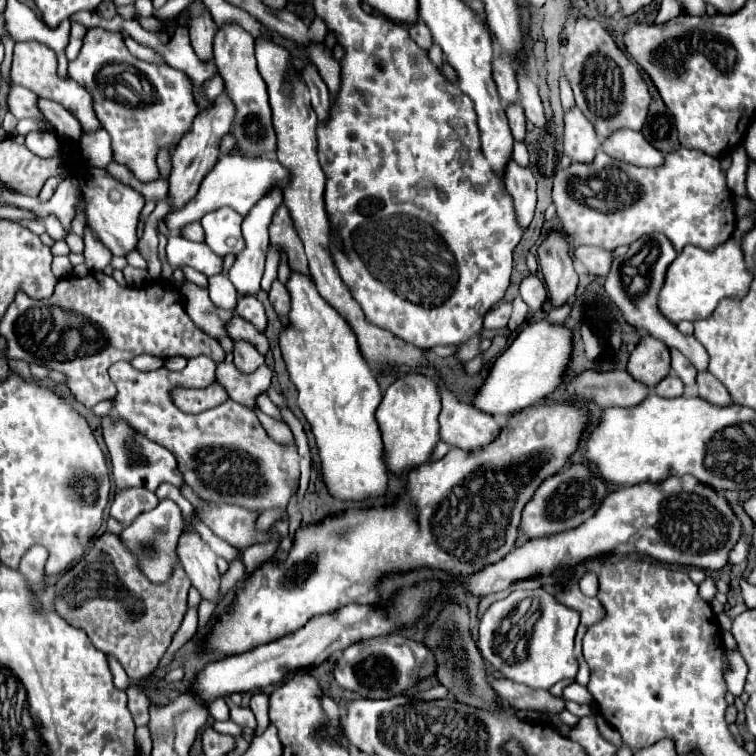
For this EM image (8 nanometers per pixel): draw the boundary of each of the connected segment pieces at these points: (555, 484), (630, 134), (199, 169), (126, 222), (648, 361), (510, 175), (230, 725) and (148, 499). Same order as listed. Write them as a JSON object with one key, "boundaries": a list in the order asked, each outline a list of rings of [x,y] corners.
{"boundaries":[[[[571,464],[557,472],[555,476],[547,478],[535,492],[535,496],[527,502],[521,518],[521,532],[529,538],[543,538],[553,536],[565,530],[573,530],[581,526],[587,518],[595,516],[603,498],[607,496],[609,486],[603,478],[591,472],[587,464]]],[[[619,128],[609,138],[605,138],[603,152],[621,162],[629,162],[645,168],[661,166],[663,162],[663,154],[653,146],[649,146],[649,142],[645,142],[641,132],[629,128]]],[[[225,92],[215,100],[215,106],[209,112],[197,114],[193,122],[193,130],[185,134],[185,142],[181,142],[181,146],[177,146],[177,150],[171,156],[173,170],[169,176],[169,194],[167,194],[171,202],[171,212],[185,206],[185,202],[189,202],[193,194],[197,194],[197,186],[201,184],[201,178],[205,178],[205,174],[209,174],[209,170],[217,162],[219,156],[217,140],[229,132],[231,122],[233,122],[233,104],[229,102],[229,98],[225,98]]],[[[85,168],[85,172],[79,174],[79,184],[83,200],[87,202],[87,224],[97,238],[111,250],[113,256],[127,256],[133,252],[137,246],[137,222],[145,206],[145,198],[133,188],[113,180],[101,168]]],[[[645,334],[641,336],[639,344],[629,356],[627,372],[637,378],[639,382],[645,382],[645,386],[653,388],[657,386],[671,370],[669,366],[669,348],[665,342]]],[[[509,162],[509,170],[505,172],[505,186],[513,198],[517,224],[525,230],[531,224],[535,212],[535,178],[529,168]]],[[[231,719],[226,721],[215,721],[212,727],[220,733],[229,734],[234,737],[240,736],[243,730],[243,727],[237,725]]],[[[145,488],[121,490],[111,504],[111,516],[127,528],[133,524],[133,520],[139,514],[153,510],[157,504],[159,504],[159,498],[151,490],[145,490]]]]}

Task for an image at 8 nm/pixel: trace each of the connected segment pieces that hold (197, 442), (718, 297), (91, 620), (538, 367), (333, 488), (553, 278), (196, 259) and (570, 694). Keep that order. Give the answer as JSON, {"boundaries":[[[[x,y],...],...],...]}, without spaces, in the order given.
{"boundaries":[[[[207,356],[189,358],[187,368],[181,372],[167,368],[141,372],[129,362],[117,362],[109,368],[109,376],[119,390],[109,416],[127,422],[131,430],[167,448],[179,462],[185,482],[201,500],[237,504],[255,512],[287,508],[289,498],[299,488],[299,454],[295,442],[289,446],[273,442],[253,410],[245,410],[245,406],[237,406],[233,400],[199,414],[185,414],[173,404],[171,392],[175,388],[205,388],[215,382],[213,360]]],[[[729,238],[725,244],[717,246],[711,252],[705,252],[697,246],[685,246],[667,270],[665,286],[661,288],[659,310],[673,324],[681,320],[703,320],[713,314],[713,310],[723,298],[741,300],[749,292],[751,280],[753,274],[747,270],[741,244],[735,238]]],[[[105,532],[95,540],[93,548],[57,580],[55,612],[71,626],[85,630],[97,650],[117,658],[131,680],[139,680],[155,672],[169,648],[187,612],[189,588],[191,582],[179,560],[173,564],[167,582],[153,584],[145,578],[137,558],[127,550],[121,536]]],[[[539,320],[529,324],[517,334],[511,346],[495,360],[489,378],[473,398],[473,406],[491,416],[513,414],[541,402],[545,396],[555,392],[563,382],[569,368],[573,352],[573,332],[563,324],[553,324],[549,320]]],[[[291,272],[287,282],[291,292],[291,312],[289,320],[293,326],[289,330],[283,328],[279,336],[281,354],[285,358],[291,382],[297,386],[299,398],[297,404],[305,414],[307,422],[311,424],[311,432],[315,436],[319,458],[321,458],[321,476],[327,486],[327,492],[343,502],[363,502],[371,498],[381,498],[387,494],[387,468],[383,464],[383,450],[381,450],[381,434],[377,434],[377,422],[373,422],[373,414],[381,402],[379,384],[369,372],[369,366],[357,346],[357,338],[347,322],[337,316],[337,310],[329,306],[317,292],[315,284],[307,280],[303,274]]],[[[549,230],[537,254],[543,280],[549,292],[549,300],[557,308],[565,304],[577,288],[577,272],[571,262],[569,242],[565,240],[565,234],[561,230]]],[[[173,234],[167,242],[167,260],[171,266],[181,266],[187,264],[195,268],[197,272],[205,274],[207,278],[222,272],[223,258],[213,254],[207,244],[199,242],[189,242],[177,234]]],[[[577,682],[569,684],[565,690],[563,690],[563,700],[573,700],[577,704],[593,704],[593,696],[589,694],[589,690]]]]}

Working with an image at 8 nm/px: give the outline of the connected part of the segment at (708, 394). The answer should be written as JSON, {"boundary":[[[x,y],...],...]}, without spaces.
{"boundary":[[[703,370],[697,374],[697,388],[699,388],[699,396],[705,398],[707,402],[713,402],[717,406],[733,404],[729,394],[725,392],[725,386],[709,370]]]}

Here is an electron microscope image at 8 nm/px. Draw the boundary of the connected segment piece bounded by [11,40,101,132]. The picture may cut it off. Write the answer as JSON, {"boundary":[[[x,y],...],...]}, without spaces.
{"boundary":[[[35,40],[15,44],[11,82],[35,92],[39,98],[49,98],[49,100],[59,102],[65,110],[69,110],[81,122],[85,132],[93,132],[93,130],[97,130],[101,126],[97,116],[95,116],[95,110],[91,106],[91,96],[87,94],[87,90],[83,86],[79,86],[77,82],[73,82],[71,78],[61,80],[57,76],[57,56],[55,56],[55,52],[51,48],[39,44],[39,42],[35,42]]]}

